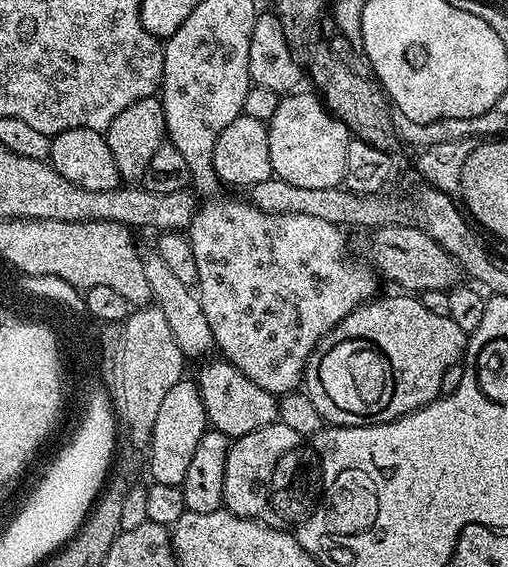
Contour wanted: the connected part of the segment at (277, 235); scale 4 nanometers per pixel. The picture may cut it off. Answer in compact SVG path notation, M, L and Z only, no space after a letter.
M242 199L242 201L214 201L211 205L203 204L199 208L198 214L192 219L188 230L188 238L192 243L192 255L196 258L196 271L198 272L196 294L202 302L204 316L208 319L208 325L211 327L217 352L222 352L219 354L225 360L232 362L235 369L239 369L241 373L248 375L248 379L252 379L252 383L256 383L256 387L275 395L295 392L303 384L306 364L312 355L312 351L320 343L320 339L333 331L352 310L366 304L379 292L380 281L375 270L365 264L363 264L364 266L357 265L350 258L350 249L346 246L346 237L342 233L345 232L339 226L328 223L328 219L316 219L316 215L260 211L246 199Z

